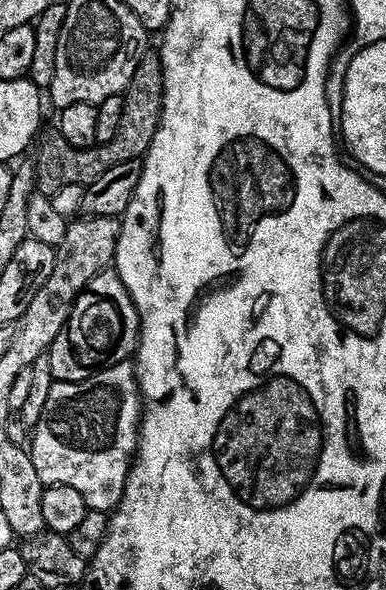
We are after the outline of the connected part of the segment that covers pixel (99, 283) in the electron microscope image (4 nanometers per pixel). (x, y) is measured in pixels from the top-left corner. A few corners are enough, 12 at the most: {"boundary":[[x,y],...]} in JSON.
{"boundary":[[116,269],[85,285],[48,355],[54,379],[126,361],[140,333]]}

